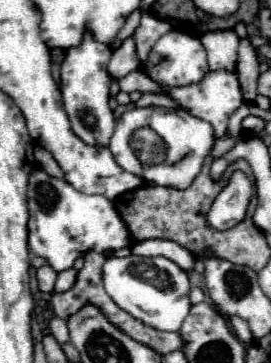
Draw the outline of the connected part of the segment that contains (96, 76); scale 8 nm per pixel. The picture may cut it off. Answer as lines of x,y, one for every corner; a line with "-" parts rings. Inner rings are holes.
92,33
84,35
84,41
78,47
70,47
62,61
62,81
60,91
64,97
64,107
70,117
72,131
88,145
108,147
110,137
114,133
114,115
108,105
110,99
110,75
106,65
112,57
112,49
92,37

